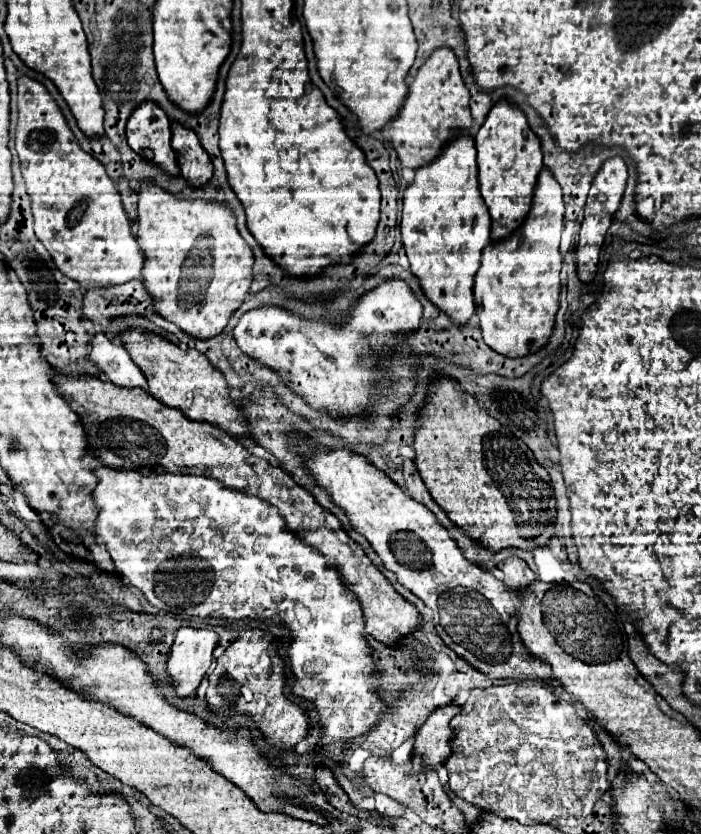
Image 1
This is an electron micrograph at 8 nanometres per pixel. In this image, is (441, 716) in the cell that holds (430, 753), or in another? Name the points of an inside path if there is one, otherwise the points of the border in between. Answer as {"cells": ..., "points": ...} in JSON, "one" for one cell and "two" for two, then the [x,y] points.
{"cells":"one","points":[[427,733]]}

